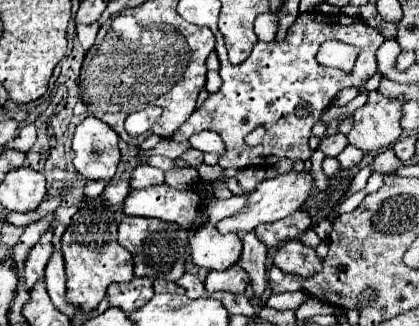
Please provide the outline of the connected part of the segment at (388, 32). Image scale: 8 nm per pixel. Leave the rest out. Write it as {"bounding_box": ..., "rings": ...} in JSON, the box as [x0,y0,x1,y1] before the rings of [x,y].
{"bounding_box":[366,19,397,40],"rings":[[[369,19],[366,21],[366,24],[368,24],[372,28],[376,28],[379,30],[379,32],[382,32],[382,35],[384,36],[385,40],[390,38],[395,38],[397,35],[397,24],[395,23],[388,23],[380,21],[379,19]]]}

